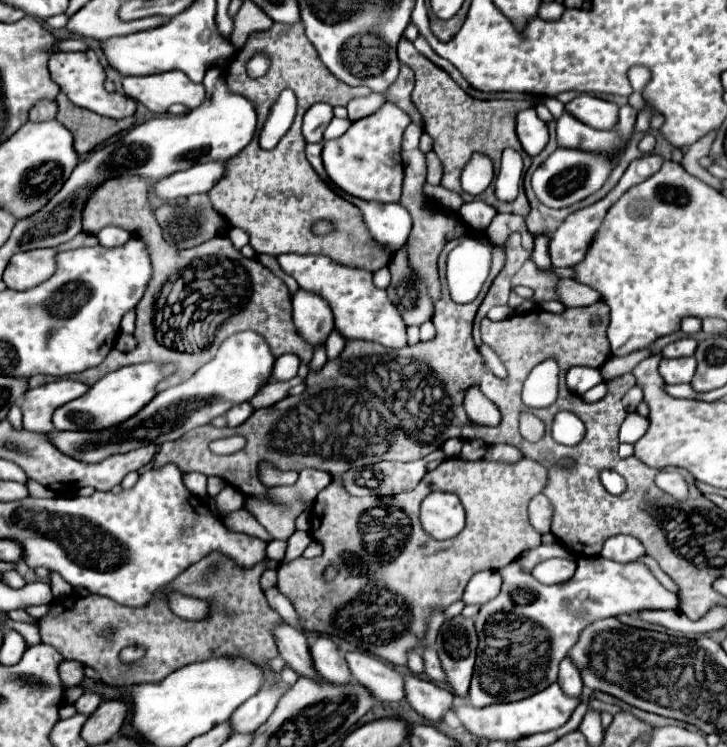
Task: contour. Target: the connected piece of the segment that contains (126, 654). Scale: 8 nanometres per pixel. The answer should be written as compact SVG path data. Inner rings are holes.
M127 646L127 648L123 648L121 654L119 654L119 658L121 658L123 664L137 662L137 660L141 660L143 656L145 656L145 648L143 648L143 646Z

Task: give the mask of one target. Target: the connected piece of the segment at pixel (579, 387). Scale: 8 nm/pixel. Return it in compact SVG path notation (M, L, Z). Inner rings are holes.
M573 366L567 372L567 388L573 394L585 394L589 388L597 386L603 382L603 376L597 368L589 368L589 366Z

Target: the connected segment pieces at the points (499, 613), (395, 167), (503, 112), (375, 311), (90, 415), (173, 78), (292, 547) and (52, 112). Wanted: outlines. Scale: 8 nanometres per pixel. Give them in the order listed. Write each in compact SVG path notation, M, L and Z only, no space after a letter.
M601 556L593 558L597 560L581 558L575 576L553 586L545 586L531 574L521 572L515 562L499 570L503 576L501 594L483 604L475 618L479 646L469 688L471 706L517 702L551 686L557 680L559 662L577 642L579 632L599 618L641 610L679 610L681 598L663 588L647 566L637 562L617 564Z
M385 102L377 114L361 118L335 140L323 144L323 164L329 178L347 194L367 202L397 202L401 196L403 164L401 164L401 136L409 126L409 116L391 102Z
M405 36L401 38L397 52L399 52L399 62L409 66L415 72L415 78L417 78L411 100L413 100L415 108L421 112L421 116L425 120L425 132L435 140L433 150L437 152L439 160L443 162L445 172L443 172L441 186L451 190L451 192L457 192L463 198L463 202L485 200L485 202L493 204L497 208L497 212L513 212L513 214L521 214L521 216L529 214L529 200L527 200L523 188L519 190L517 200L503 202L495 196L495 182L485 192L471 196L471 194L463 192L459 178L461 178L463 166L469 162L473 152L489 154L493 164L495 164L495 170L497 170L499 160L501 160L501 152L505 148L515 148L525 158L525 168L527 168L529 162L531 162L531 156L527 156L525 150L519 144L519 138L517 138L517 132L515 132L515 118L521 110L531 108L535 104L531 100L480 100L476 98L471 98L471 104L469 104L469 96L453 82L453 78L445 70L435 66L431 60L421 56Z
M281 254L277 256L281 268L293 276L299 288L313 292L325 298L335 316L335 328L345 340L369 340L379 342L383 346L403 348L407 346L405 324L397 312L397 308L389 302L387 292L375 288L371 280L371 272L341 266L327 256L297 256L297 254Z
M145 362L119 368L117 372L109 372L97 384L93 384L83 396L55 410L53 414L55 430L103 430L131 418L141 410L141 406L145 406L155 396L155 384L173 370L175 366L159 368L153 362Z
M179 70L153 76L127 76L123 78L123 90L129 98L157 114L167 112L171 104L197 108L205 100L205 86L191 82Z
M295 530L293 536L287 540L287 554L283 560L293 560L293 558L299 558L303 554L303 550L309 546L311 542L311 536L307 532L301 532L301 530Z
M39 102L29 110L29 120L33 122L47 122L57 118L57 104L55 102Z

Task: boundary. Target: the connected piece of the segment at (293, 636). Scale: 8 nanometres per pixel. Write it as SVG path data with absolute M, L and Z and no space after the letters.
M281 624L275 628L275 640L279 646L279 656L291 666L299 676L313 678L315 682L323 682L323 678L313 670L313 658L309 654L307 636L289 624Z

